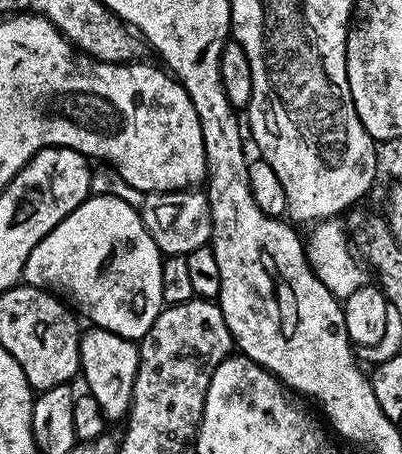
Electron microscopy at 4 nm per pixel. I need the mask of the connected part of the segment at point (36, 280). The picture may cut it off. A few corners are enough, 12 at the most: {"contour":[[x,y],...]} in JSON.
{"contour":[[91,195],[22,282],[132,341],[165,304],[140,212]]}

